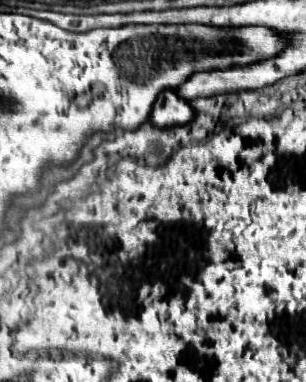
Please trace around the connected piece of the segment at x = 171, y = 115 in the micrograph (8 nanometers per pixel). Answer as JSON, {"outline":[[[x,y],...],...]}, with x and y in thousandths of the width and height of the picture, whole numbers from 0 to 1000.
{"outline":[[[542,233],[542,243],[523,243],[516,264],[503,270],[503,301],[490,301],[490,317],[510,332],[569,332],[569,327],[608,327],[634,312],[641,291],[621,280],[621,270],[569,233]]]}

